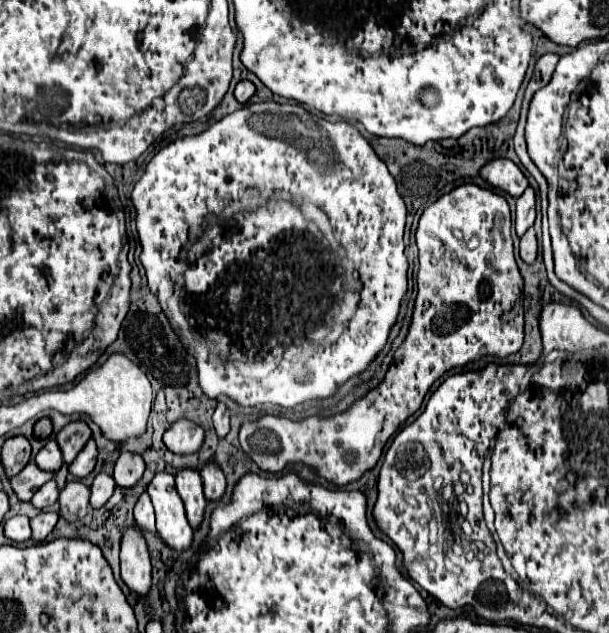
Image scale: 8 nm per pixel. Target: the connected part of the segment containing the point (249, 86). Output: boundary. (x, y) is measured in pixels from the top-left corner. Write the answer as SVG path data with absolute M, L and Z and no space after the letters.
M241 81L241 83L237 83L237 87L235 87L235 99L237 99L241 105L245 105L253 95L255 95L255 85L253 85L251 81Z

